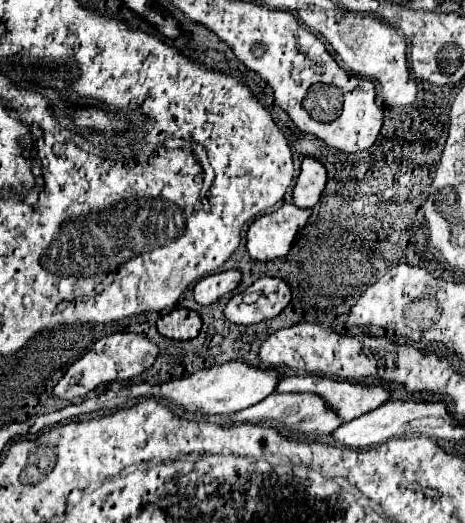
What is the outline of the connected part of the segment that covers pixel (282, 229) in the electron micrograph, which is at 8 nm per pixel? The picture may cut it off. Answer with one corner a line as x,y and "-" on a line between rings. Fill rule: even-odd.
282,205
280,209
258,217
246,233
250,257
256,261
270,261
286,255
308,217
310,209
300,209
296,205

